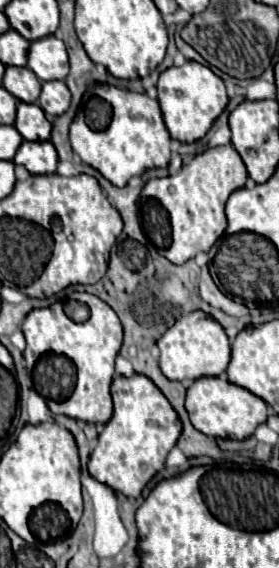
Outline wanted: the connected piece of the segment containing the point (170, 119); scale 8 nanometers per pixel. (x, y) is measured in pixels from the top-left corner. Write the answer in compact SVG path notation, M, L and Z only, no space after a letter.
M185 62L179 68L177 66L167 68L159 76L157 92L159 92L159 106L163 112L165 126L171 134L171 138L175 138L183 144L201 140L209 132L213 122L221 116L221 112L225 110L225 106L229 102L223 80L199 62Z

